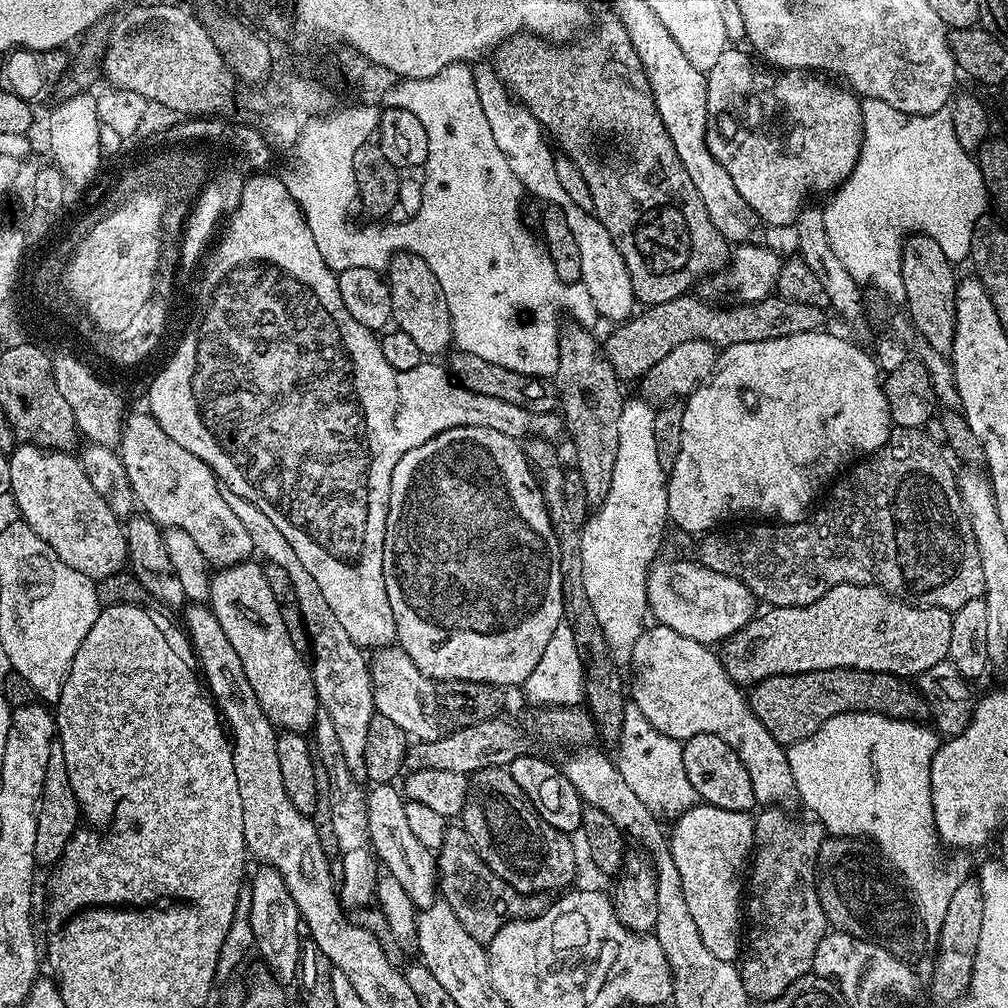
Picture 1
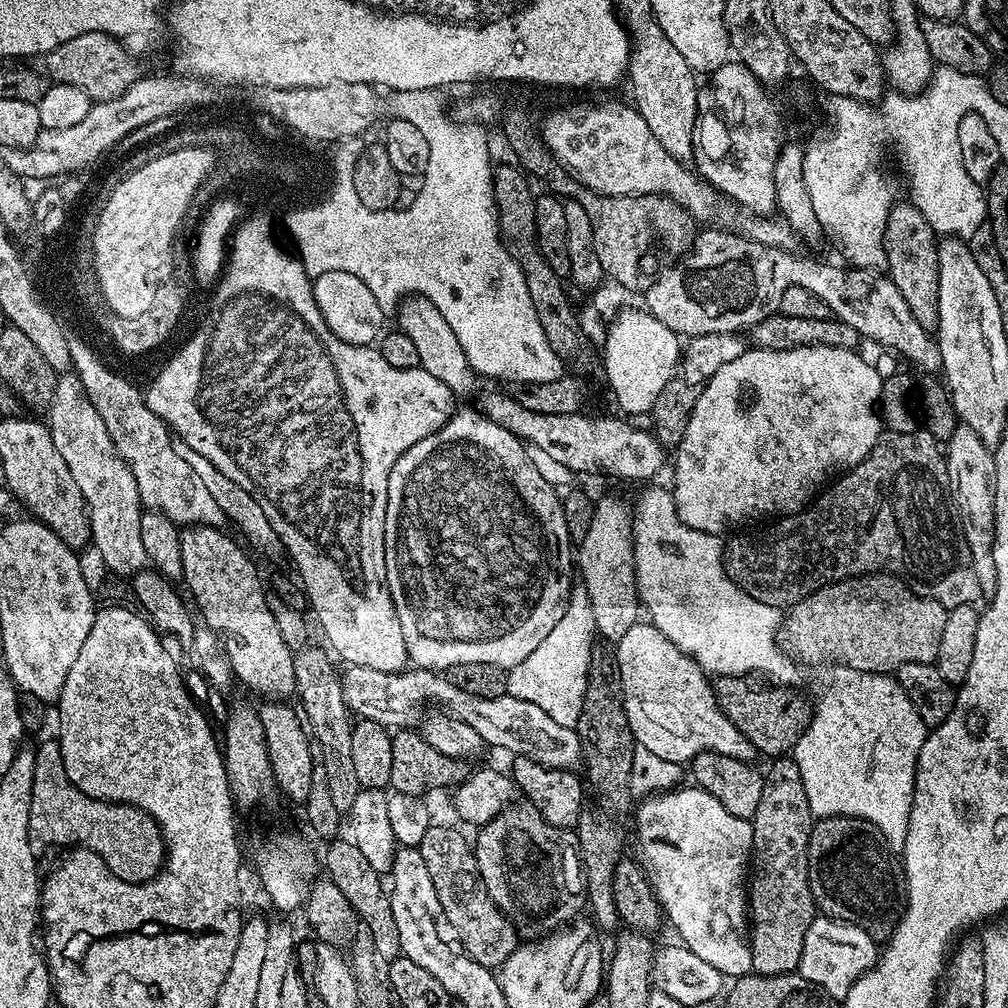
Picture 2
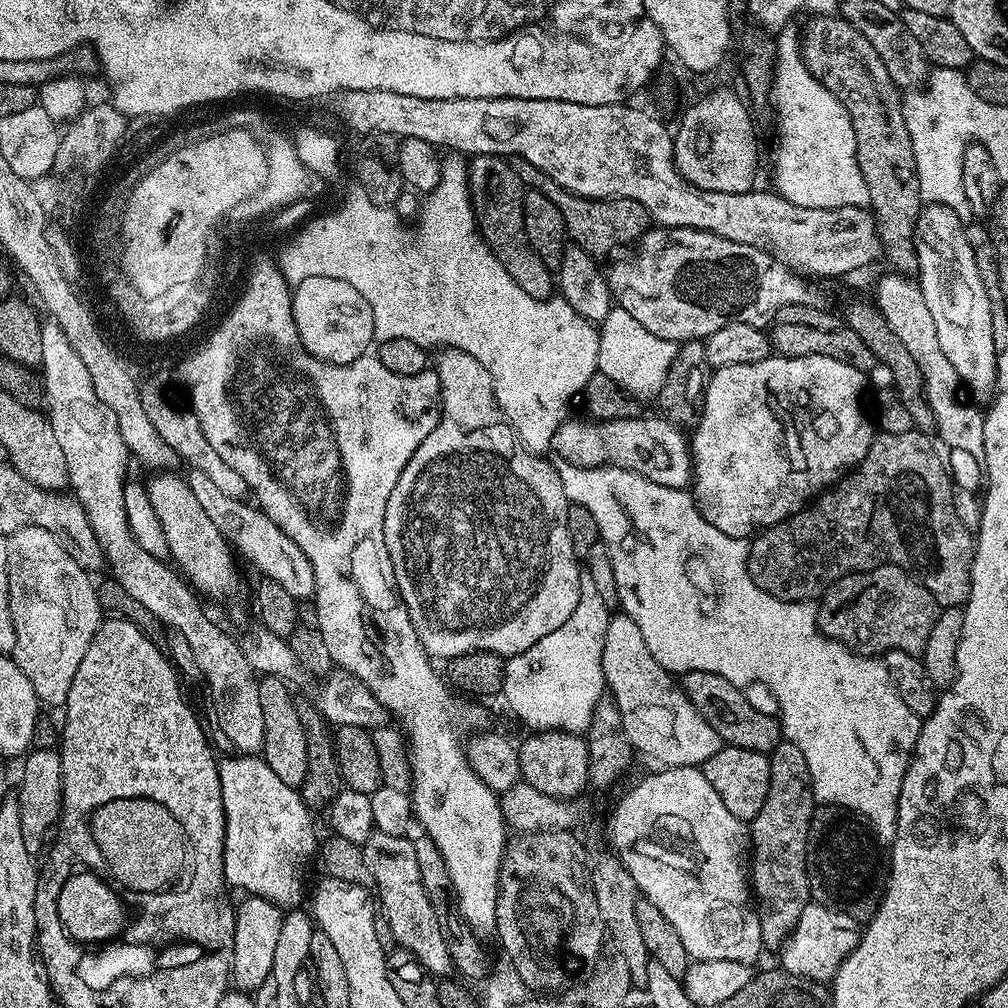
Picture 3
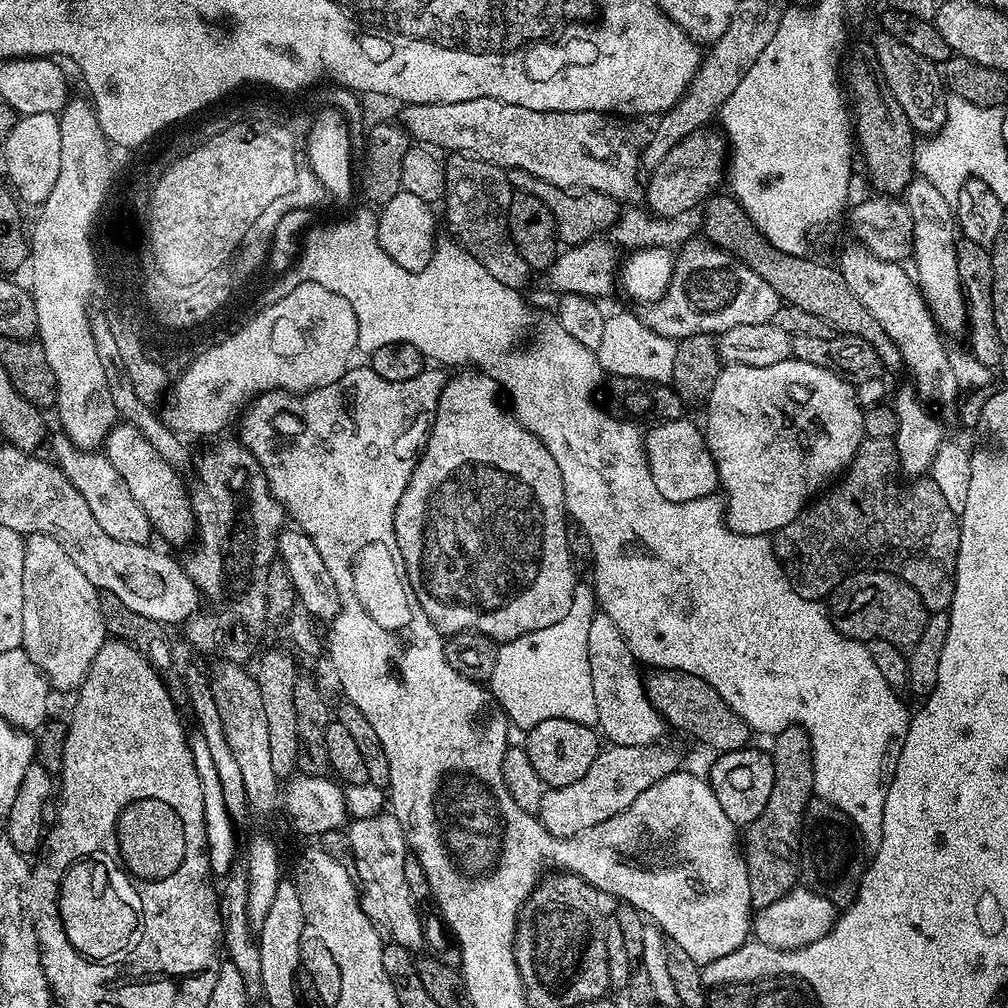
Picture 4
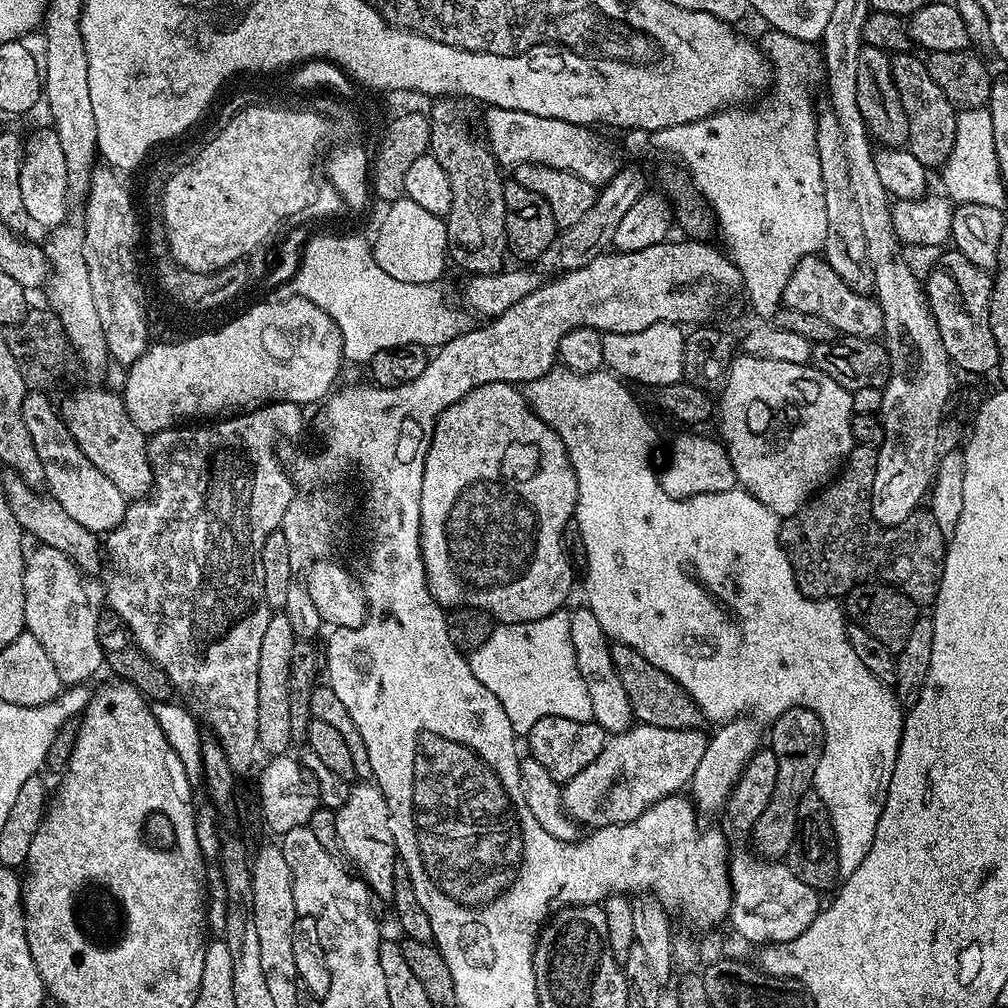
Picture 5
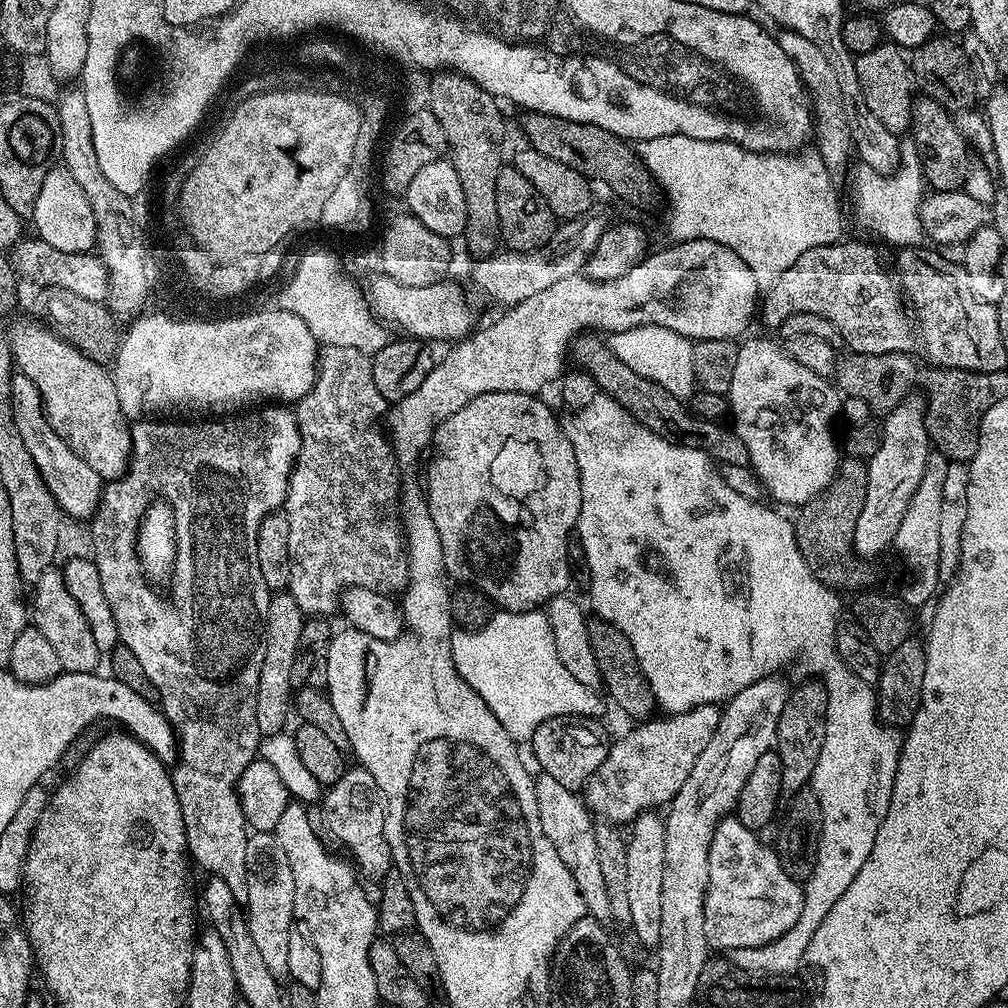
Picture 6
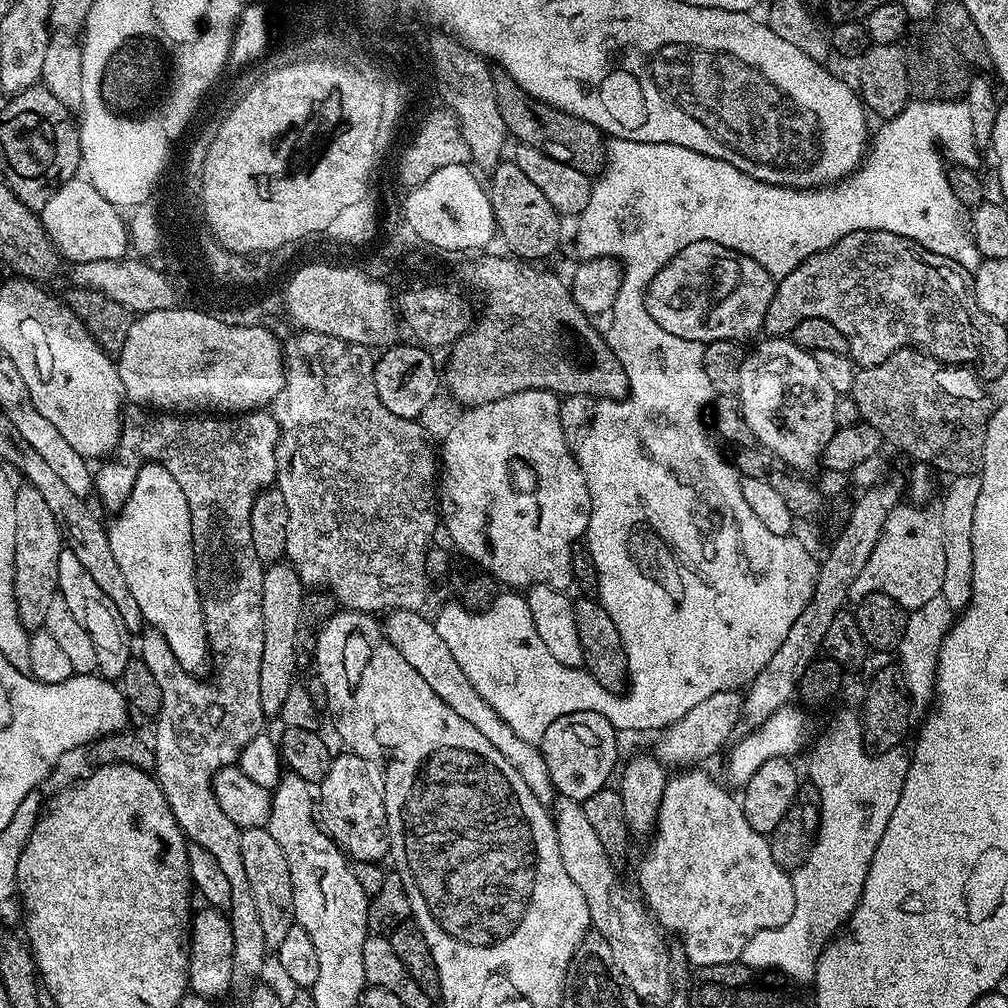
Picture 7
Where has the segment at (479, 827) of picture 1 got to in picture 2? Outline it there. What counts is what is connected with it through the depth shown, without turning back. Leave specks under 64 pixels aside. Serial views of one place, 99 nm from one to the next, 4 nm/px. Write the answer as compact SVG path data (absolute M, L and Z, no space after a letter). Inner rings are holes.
M516 802L504 808L477 832L480 833L476 840L474 836L474 851L488 896L500 907L501 912L511 914L513 927L525 941L543 938L575 921L579 917L576 915L585 911L584 870L581 867L581 858L573 851L573 845L577 841L575 831L550 826L550 822L546 822L546 818L542 818L542 814L538 814L538 810L531 804Z

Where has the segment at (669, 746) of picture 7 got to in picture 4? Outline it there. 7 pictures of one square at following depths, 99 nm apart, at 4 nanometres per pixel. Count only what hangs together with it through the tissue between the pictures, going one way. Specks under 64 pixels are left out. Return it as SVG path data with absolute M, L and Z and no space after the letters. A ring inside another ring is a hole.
M664 742L647 744L646 746L605 747L594 758L594 766L578 778L578 782L570 782L570 786L548 788L542 794L538 819L551 834L563 840L572 836L580 836L582 830L590 830L590 826L598 826L598 822L606 822L606 818L614 818L614 814L622 814L654 782L666 778L671 772L681 767L680 756Z

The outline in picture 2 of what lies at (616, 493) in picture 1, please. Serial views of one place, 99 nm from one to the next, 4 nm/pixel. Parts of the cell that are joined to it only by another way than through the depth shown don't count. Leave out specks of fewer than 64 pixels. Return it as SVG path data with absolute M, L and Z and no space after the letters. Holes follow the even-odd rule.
M612 496L598 498L595 505L593 521L586 530L586 536L578 542L576 568L580 582L586 586L599 635L615 642L640 618L636 570L633 566L631 511L629 505L627 508L622 501Z

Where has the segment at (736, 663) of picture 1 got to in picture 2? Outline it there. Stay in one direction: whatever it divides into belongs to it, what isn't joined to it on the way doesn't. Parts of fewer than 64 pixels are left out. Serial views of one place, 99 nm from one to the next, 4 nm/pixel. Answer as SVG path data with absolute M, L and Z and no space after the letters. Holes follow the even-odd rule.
M869 572L866 576L834 580L793 604L778 640L793 661L823 666L845 664L863 672L892 674L910 662L935 661L947 617L947 608L921 596L900 577L891 572Z

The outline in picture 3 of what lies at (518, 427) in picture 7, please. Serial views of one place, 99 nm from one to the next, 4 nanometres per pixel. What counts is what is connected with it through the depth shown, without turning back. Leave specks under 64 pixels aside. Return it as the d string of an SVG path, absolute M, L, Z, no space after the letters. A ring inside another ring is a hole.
M445 347L440 354L434 360L434 371L440 379L440 421L436 423L434 430L430 430L430 434L426 434L422 446L414 450L410 462L406 462L406 470L402 470L394 486L394 494L390 494L390 502L386 502L384 541L390 554L390 566L394 568L396 591L400 593L400 603L410 614L410 622L418 632L418 642L422 642L429 657L451 658L468 651L493 652L505 658L514 657L522 654L527 644L531 644L536 636L543 635L547 628L555 628L554 622L566 622L566 618L574 614L574 606L578 606L582 564L576 561L579 560L578 554L568 537L569 502L555 467L551 463L548 465L544 456L529 452L516 439L516 433L496 404L494 386L490 374L486 374L486 366L482 366L478 358L470 358L470 354L457 348Z

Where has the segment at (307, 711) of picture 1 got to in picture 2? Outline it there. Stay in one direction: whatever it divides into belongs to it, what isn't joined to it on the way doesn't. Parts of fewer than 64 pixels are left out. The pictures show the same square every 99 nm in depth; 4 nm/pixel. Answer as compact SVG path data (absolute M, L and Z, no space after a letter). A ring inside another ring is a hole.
M188 526L181 531L183 587L188 587L191 603L200 607L201 621L222 642L233 677L264 696L260 698L291 697L296 691L294 650L282 642L268 605L265 581L260 581L255 562L220 531L224 530L214 526Z

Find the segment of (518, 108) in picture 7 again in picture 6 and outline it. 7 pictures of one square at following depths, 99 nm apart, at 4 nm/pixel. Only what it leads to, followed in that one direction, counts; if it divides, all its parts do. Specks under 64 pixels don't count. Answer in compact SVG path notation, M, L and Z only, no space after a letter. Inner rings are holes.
M525 111L523 116L527 147L538 150L538 154L546 154L546 158L554 158L562 162L562 166L570 166L570 170L578 170L578 174L587 176L589 181L601 180L609 184L622 199L632 204L648 204L655 198L656 192L658 196L658 185L648 175L637 149L621 136L610 134L610 130L602 130L602 126L570 122L570 118L558 118L541 112Z

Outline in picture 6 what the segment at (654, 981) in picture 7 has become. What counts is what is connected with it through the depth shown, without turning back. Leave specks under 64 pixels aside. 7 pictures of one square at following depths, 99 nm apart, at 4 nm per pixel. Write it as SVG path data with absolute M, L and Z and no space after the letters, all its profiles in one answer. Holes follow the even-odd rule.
M540 772L535 777L535 782L534 794L538 798L538 818L542 822L542 834L550 838L550 846L554 846L554 850L558 850L558 858L566 862L566 870L570 870L584 899L587 915L601 922L607 921L610 917L610 898L606 898L606 882L602 878L602 865L598 862L598 842L594 842L596 824L592 813L588 811L587 804L573 789L560 785L555 778L550 778L550 774Z

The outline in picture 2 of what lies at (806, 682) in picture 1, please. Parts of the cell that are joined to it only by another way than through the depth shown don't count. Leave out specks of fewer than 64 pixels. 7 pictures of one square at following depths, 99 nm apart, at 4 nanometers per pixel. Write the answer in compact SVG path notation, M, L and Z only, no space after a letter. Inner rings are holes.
M720 676L712 680L712 689L718 707L746 734L761 757L779 758L791 753L812 718L809 701L807 704L803 694L792 688L755 688L740 676Z

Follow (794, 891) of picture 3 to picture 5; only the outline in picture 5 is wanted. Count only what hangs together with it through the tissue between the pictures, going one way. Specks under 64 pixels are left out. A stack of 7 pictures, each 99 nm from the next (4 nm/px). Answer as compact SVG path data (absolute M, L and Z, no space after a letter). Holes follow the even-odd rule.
M809 708L786 710L786 714L771 721L770 728L772 728L770 750L778 762L778 778L774 778L774 794L770 794L770 803L767 804L766 810L762 810L762 818L754 822L750 839L753 844L751 847L761 857L776 862L788 853L796 837L798 802L802 802L802 794L813 791L818 762L824 749L824 731L818 714L814 714L814 710Z

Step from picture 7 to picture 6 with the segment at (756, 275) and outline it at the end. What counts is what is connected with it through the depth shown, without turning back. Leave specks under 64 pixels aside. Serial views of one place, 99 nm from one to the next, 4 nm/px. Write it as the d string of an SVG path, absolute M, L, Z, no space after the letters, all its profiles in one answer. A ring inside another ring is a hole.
M682 240L669 243L669 245L669 248L664 248L661 252L656 252L656 250L649 251L644 260L638 262L638 266L634 266L634 270L630 270L630 274L622 274L622 278L617 280L601 282L599 280L592 280L589 276L583 274L562 278L562 282L557 282L555 286L550 286L546 290L540 291L539 294L526 298L526 302L511 305L505 311L508 312L505 316L498 317L493 324L486 325L481 332L479 330L473 331L467 338L459 341L455 346L449 347L452 349L441 360L439 357L438 362L433 363L430 374L426 374L426 382L422 382L422 386L418 386L418 390L414 390L414 394L395 401L387 413L386 432L391 439L392 449L396 451L397 461L401 465L412 464L423 452L425 455L426 449L431 445L432 437L436 434L436 427L442 422L446 422L446 418L450 418L450 414L458 414L458 410L462 410L462 406L466 406L466 402L478 398L478 394L490 394L491 392L543 393L542 390L547 384L554 383L556 379L557 383L561 379L562 373L565 371L564 356L566 360L570 352L570 345L577 336L587 333L589 330L599 330L601 333L611 334L613 332L628 332L632 329L639 329L642 326L662 326L666 330L674 330L678 335L684 336L693 342L698 340L736 340L743 337L745 335L743 332L747 330L752 316L754 320L754 317L757 315L758 301L762 296L762 285L754 278L754 270L750 270L750 266L746 266L746 262L742 262L742 258L738 258L738 254L734 254L734 250L730 250L713 240Z

